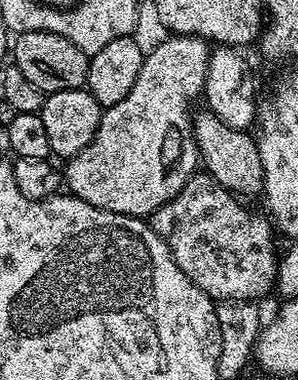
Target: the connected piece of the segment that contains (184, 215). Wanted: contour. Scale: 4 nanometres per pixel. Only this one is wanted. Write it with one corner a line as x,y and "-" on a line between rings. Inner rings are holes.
197,173
189,179
179,195
159,207
150,217
151,227
164,238
182,273
186,273
186,277
190,277
190,281
214,301
259,301
276,287
278,251
276,255
273,224
265,216
264,220
260,215
251,215
240,203
243,202
225,187
219,187
211,175

